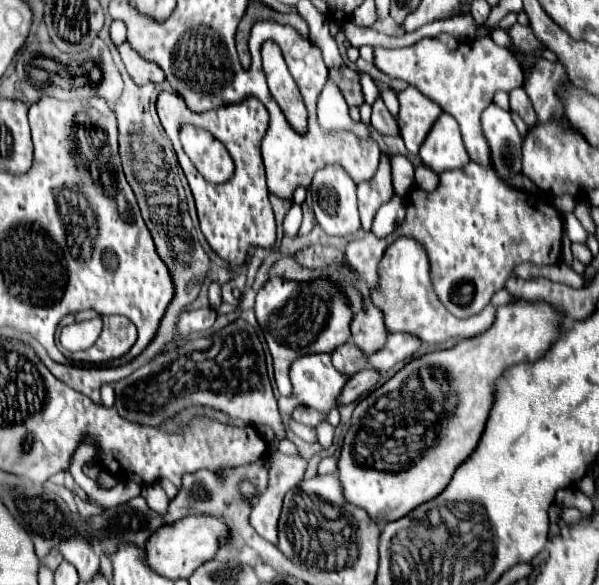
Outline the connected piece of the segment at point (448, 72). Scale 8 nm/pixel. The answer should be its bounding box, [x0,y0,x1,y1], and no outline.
[375,36,541,194]

